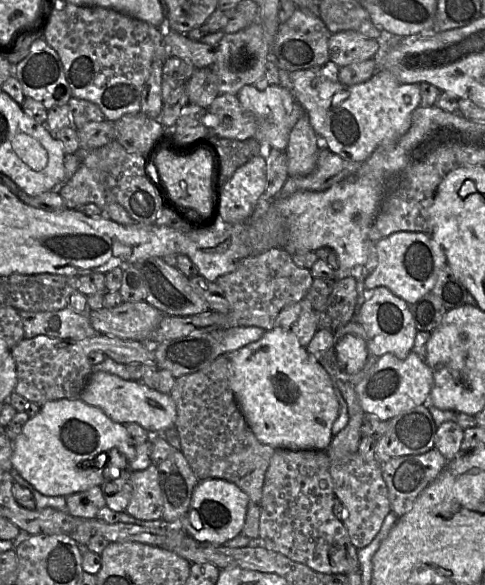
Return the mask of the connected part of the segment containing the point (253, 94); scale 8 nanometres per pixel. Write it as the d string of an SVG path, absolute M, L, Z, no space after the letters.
M248 84L236 95L241 105L256 118L255 138L261 146L259 156L266 160L271 149L286 151L290 114L296 101L294 94L281 85L269 85L264 91L260 91Z

